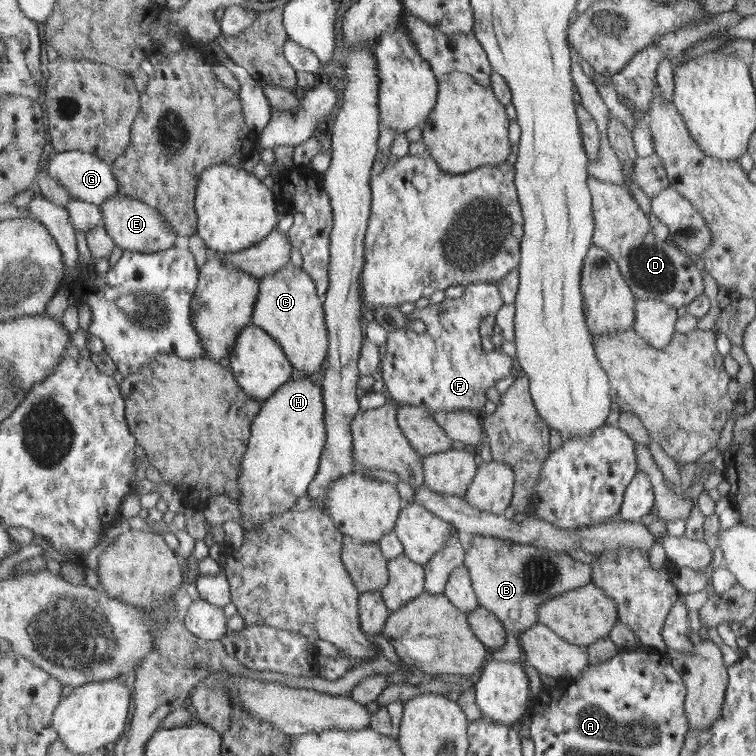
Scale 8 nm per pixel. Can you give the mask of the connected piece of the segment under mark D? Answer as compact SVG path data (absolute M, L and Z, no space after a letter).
M593 176L587 183L594 205L593 245L605 251L610 260L619 266L621 276L630 284L637 299L659 300L677 308L687 306L691 300L701 296L703 282L699 270L695 268L696 260L677 250L677 245L670 239L657 235L650 216L625 187Z

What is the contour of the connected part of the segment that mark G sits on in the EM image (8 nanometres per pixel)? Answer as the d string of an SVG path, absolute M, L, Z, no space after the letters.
M79 151L54 152L49 156L47 169L53 178L70 192L73 199L101 205L103 202L107 202L111 196L115 198L123 191L119 179L115 177L113 166L96 154Z

